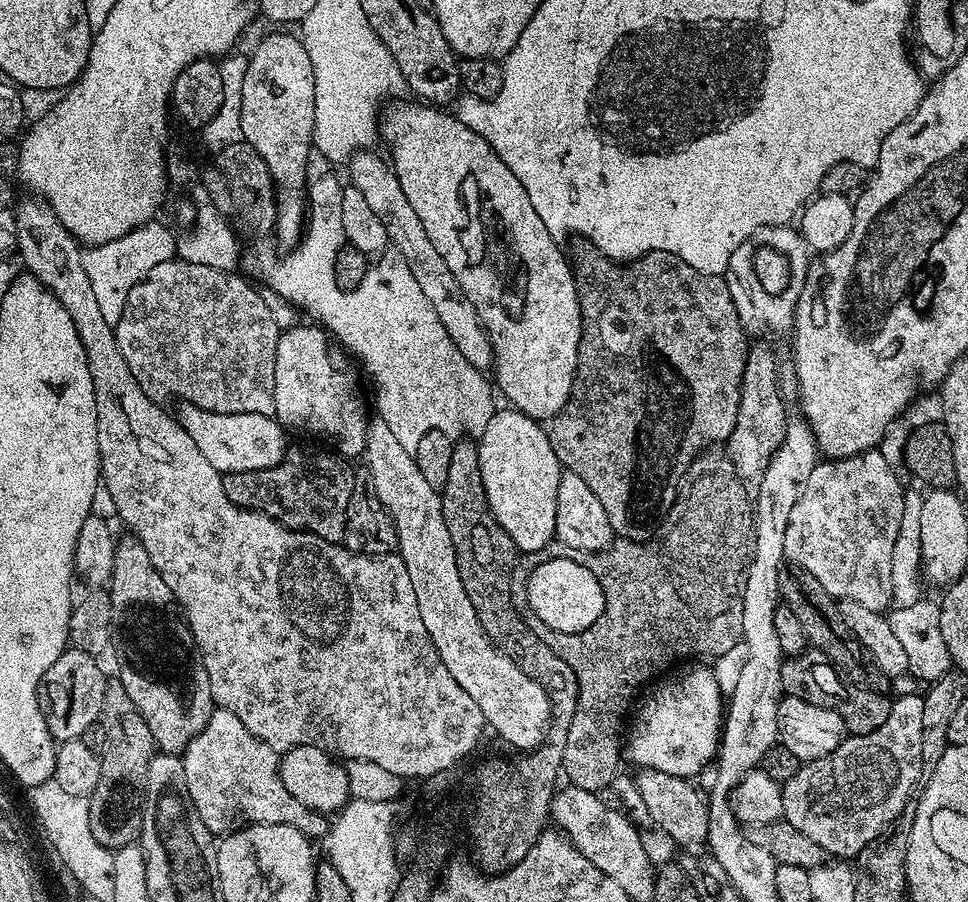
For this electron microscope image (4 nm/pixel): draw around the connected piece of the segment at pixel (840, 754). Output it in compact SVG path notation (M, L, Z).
M923 695L900 696L892 700L890 718L878 726L870 734L861 736L849 735L830 754L817 760L801 763L798 774L783 784L782 806L783 819L794 826L794 830L802 830L806 838L818 842L822 850L832 858L855 858L863 848L880 832L885 831L898 818L902 809L909 807L913 799L912 787L916 784L920 772L924 768L922 762L922 706Z

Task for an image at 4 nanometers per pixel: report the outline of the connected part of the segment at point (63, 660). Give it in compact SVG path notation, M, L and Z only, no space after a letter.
M69 647L60 655L58 662L54 662L54 666L42 674L38 693L40 709L44 712L53 740L79 740L92 723L95 725L99 721L109 681L109 677L104 676L100 669L100 662L88 652Z

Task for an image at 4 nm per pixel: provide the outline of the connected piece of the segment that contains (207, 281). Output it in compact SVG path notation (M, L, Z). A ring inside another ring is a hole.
M182 259L161 262L154 266L150 274L142 282L130 290L130 298L126 298L126 306L122 310L122 318L114 326L116 345L122 350L122 358L126 358L126 366L130 366L130 374L142 386L142 390L151 400L164 402L167 396L177 396L177 401L193 404L202 410L218 414L262 414L271 416L274 413L274 354L278 354L278 338L282 329L274 322L270 309L260 297L259 291L243 275L226 269L215 269L209 266L194 265L193 262Z

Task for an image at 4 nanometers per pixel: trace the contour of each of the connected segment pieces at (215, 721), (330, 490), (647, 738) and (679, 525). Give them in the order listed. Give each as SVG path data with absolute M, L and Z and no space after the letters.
M216 708L210 722L190 742L190 746L182 753L186 770L186 790L190 790L190 802L194 802L194 810L198 810L198 818L206 822L206 830L213 834L237 832L250 824L277 824L278 826L294 826L294 830L302 830L309 840L316 842L327 836L330 820L327 815L310 810L286 790L286 782L280 777L280 756L266 742L254 738L246 726L242 726L239 718L234 718L230 710Z
M289 447L278 466L270 466L266 470L225 472L226 498L240 508L273 516L287 528L312 532L331 544L341 543L353 477L344 469L345 461L339 455L328 452L319 452L316 448Z
M700 662L693 664L696 664L693 668L688 668L685 672L678 673L677 676L665 675L657 679L647 689L648 697L644 701L643 699L639 701L640 709L637 710L636 717L634 717L634 712L630 727L626 732L626 756L627 759L629 756L636 763L637 769L649 768L650 770L662 770L662 774L671 776L696 778L696 775L707 764L709 767L715 761L716 751L720 748L720 734L724 727L726 700L716 681L715 671L711 667L703 668L700 665L703 663Z
M726 440L711 450L701 452L684 473L676 491L676 501L655 533L643 542L620 538L607 549L608 564L595 569L605 593L605 609L601 617L581 633L559 633L552 629L552 640L548 640L546 646L550 646L550 650L554 650L554 654L558 654L570 670L574 670L574 678L578 678L580 687L578 710L572 719L570 734L566 734L562 769L571 787L599 793L604 790L600 788L606 787L615 778L620 768L620 756L622 760L622 733L629 715L628 700L637 699L636 691L640 687L643 689L649 682L655 681L668 670L663 668L670 667L675 660L684 660L687 656L717 658L741 643L744 635L744 576L752 560L756 515L754 489L764 477L774 453L772 448L744 448L744 444L740 444L740 448L732 448Z

